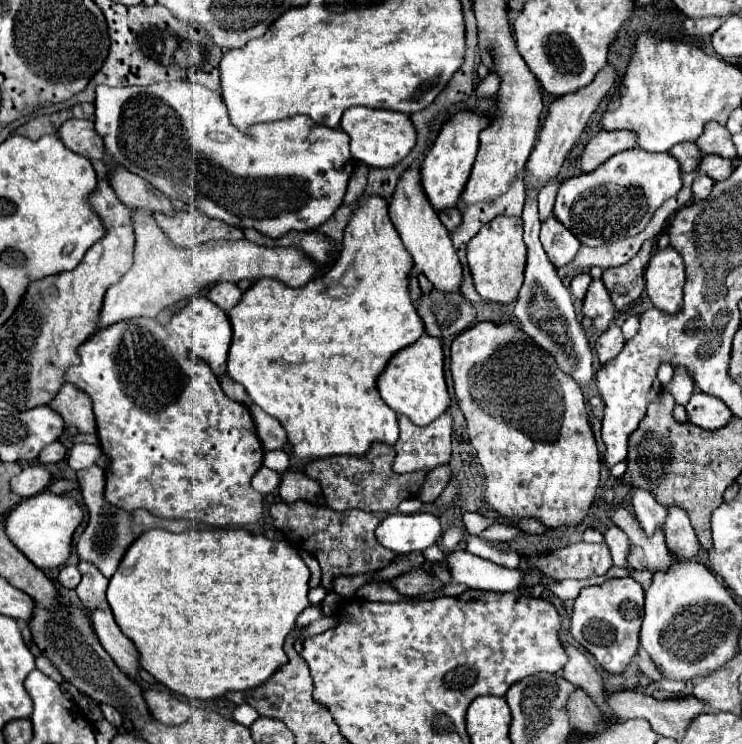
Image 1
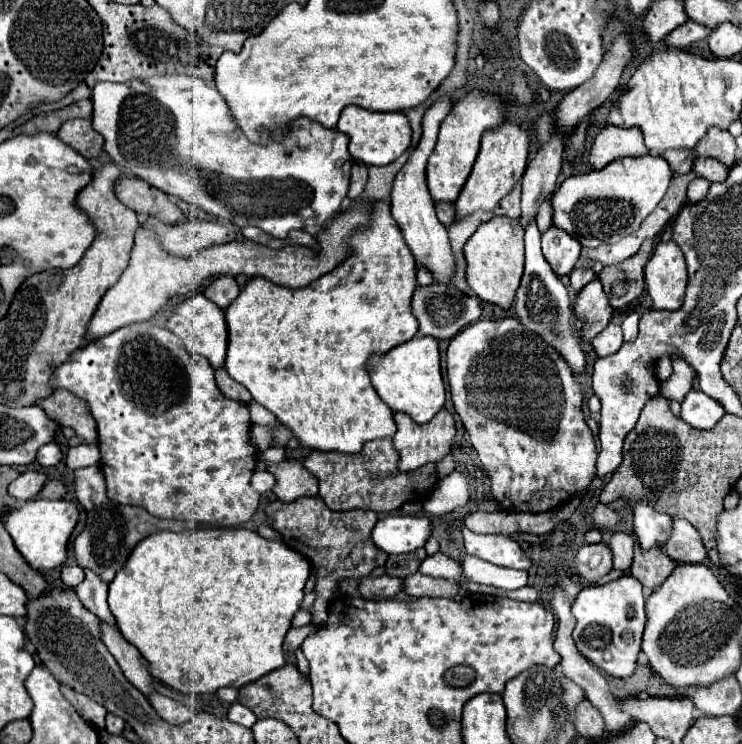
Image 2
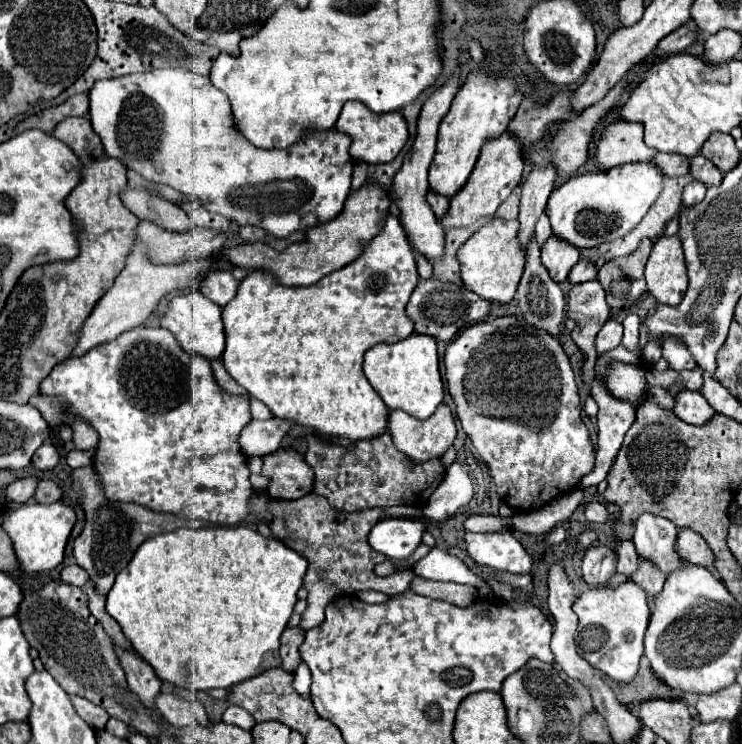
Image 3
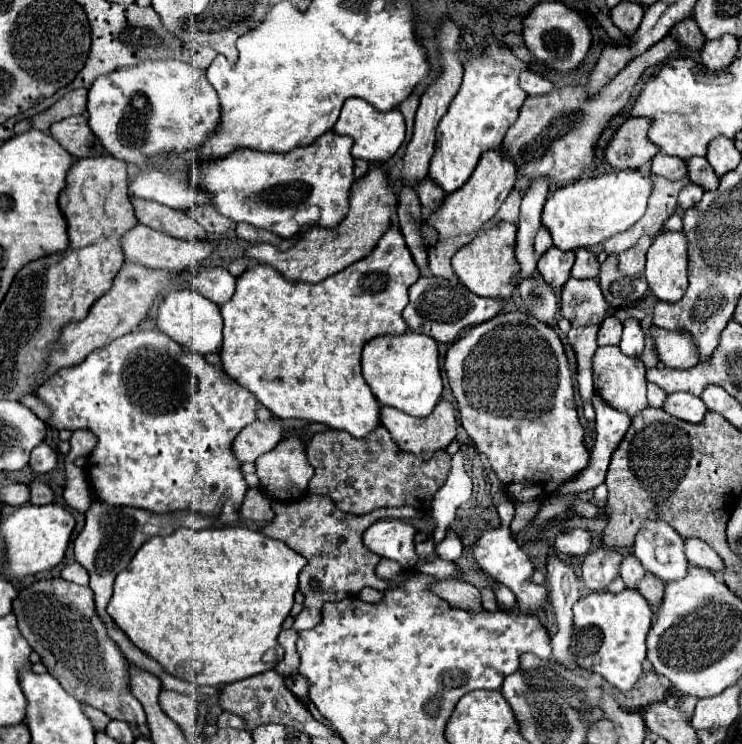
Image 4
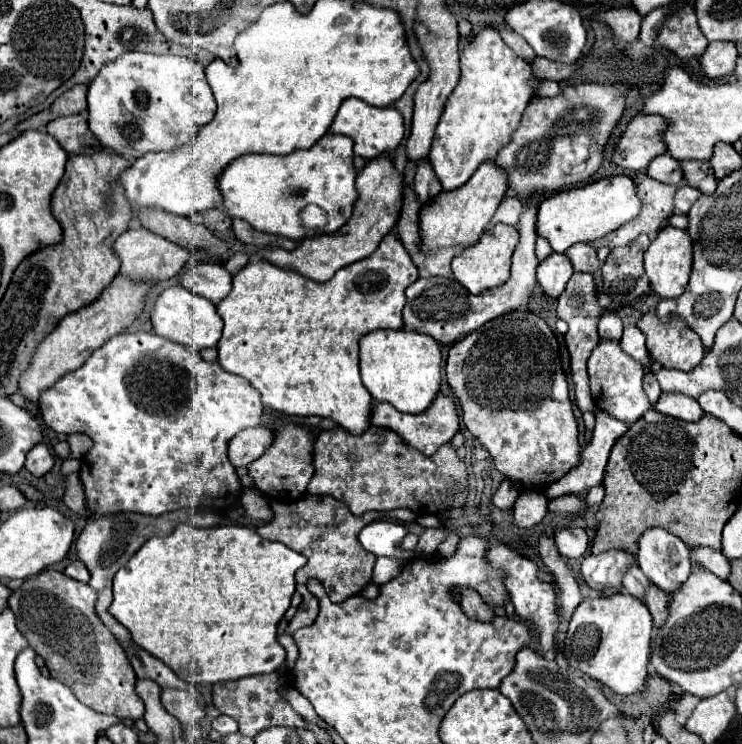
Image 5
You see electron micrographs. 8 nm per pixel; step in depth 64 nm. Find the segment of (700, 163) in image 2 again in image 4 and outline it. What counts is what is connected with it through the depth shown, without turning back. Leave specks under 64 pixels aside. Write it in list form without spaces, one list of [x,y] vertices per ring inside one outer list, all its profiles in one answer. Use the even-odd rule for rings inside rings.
[[[690,158],[690,160],[686,160],[686,166],[688,166],[688,178],[694,184],[698,184],[704,190],[718,188],[718,178],[706,158]]]

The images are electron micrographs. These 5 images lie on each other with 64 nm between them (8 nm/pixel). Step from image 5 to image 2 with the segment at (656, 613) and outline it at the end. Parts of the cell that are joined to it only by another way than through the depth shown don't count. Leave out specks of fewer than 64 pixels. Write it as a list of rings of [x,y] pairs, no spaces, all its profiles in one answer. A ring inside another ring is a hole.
[[[636,544],[636,556],[630,568],[630,574],[640,580],[640,584],[646,588],[646,592],[658,590],[658,586],[664,584],[664,580],[674,570],[676,562],[672,562],[662,550],[648,550],[642,552]]]

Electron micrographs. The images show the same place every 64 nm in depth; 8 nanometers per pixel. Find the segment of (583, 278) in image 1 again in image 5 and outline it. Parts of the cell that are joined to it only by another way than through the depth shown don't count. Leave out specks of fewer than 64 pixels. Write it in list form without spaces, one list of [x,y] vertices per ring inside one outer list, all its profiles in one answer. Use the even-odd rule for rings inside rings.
[[[578,242],[566,250],[566,256],[570,258],[576,272],[590,272],[596,274],[600,268],[600,262],[596,258],[596,250],[588,242]]]

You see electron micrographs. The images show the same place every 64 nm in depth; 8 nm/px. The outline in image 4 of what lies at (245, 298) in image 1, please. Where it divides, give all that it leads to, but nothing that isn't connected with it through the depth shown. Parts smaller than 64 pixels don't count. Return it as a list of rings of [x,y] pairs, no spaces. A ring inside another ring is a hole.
[[[390,226],[370,256],[320,284],[288,280],[272,266],[256,264],[236,278],[234,296],[220,306],[224,318],[222,368],[278,418],[324,422],[330,428],[346,430],[354,438],[364,438],[380,424],[380,404],[360,374],[360,352],[364,342],[374,336],[406,332],[402,310],[408,304],[408,288],[418,276],[420,272],[396,226]]]

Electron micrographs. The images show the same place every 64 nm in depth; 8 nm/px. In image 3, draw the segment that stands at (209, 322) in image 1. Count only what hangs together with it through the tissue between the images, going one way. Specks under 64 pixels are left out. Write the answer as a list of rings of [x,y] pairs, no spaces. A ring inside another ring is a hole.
[[[188,290],[186,294],[180,294],[172,298],[166,306],[164,316],[160,318],[160,326],[170,330],[174,338],[192,354],[200,354],[208,360],[220,358],[224,350],[224,326],[222,326],[222,308],[200,294],[200,290]]]

